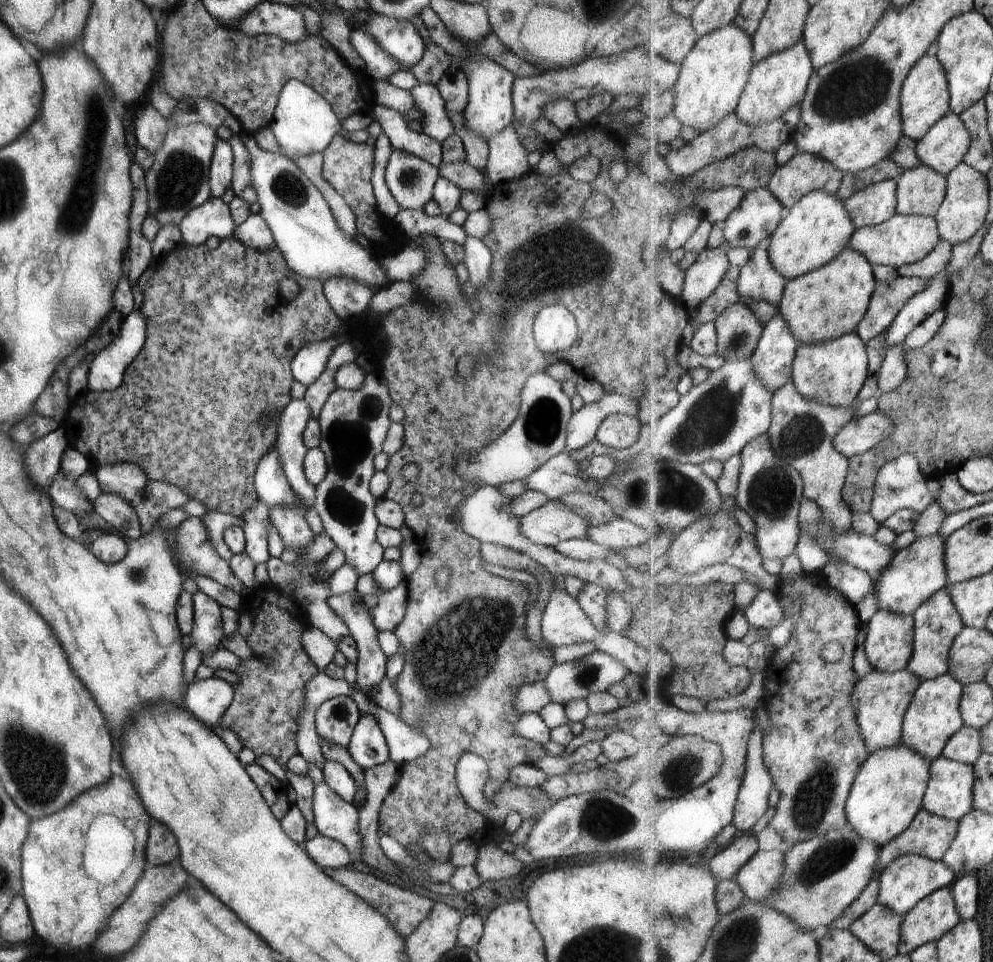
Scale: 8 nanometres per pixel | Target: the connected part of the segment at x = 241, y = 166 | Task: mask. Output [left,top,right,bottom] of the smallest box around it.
[228,133,256,204]

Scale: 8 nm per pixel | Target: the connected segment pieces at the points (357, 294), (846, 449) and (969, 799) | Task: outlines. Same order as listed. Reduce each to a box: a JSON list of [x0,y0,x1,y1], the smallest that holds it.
[[321,277,377,321],[833,410,894,458],[922,756,976,821]]

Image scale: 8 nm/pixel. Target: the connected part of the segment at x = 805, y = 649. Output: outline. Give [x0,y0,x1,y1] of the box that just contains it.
[763,572,870,845]

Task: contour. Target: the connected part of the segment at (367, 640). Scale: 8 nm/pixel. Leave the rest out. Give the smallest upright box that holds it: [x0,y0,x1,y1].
[327,590,386,702]

